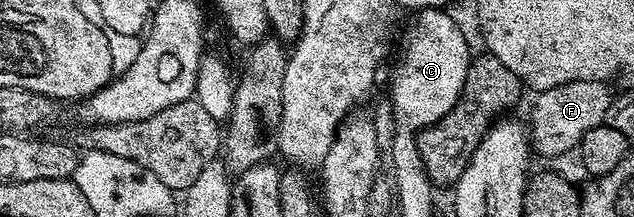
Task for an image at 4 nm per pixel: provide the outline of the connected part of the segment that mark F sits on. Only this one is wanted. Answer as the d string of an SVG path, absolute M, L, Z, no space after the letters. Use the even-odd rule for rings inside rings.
M603 80L571 81L539 94L532 109L530 124L530 145L537 154L544 157L560 157L579 146L582 135L593 127L605 124L614 108L612 93Z

